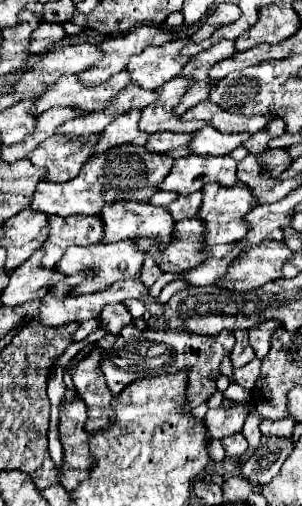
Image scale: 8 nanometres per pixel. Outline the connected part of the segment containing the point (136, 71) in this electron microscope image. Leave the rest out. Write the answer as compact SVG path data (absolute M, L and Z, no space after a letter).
M198 33L190 35L182 41L170 41L160 47L146 47L140 55L134 55L128 61L128 73L132 83L140 85L142 89L156 89L162 83L176 77L190 57L182 57L182 47L190 41L198 39Z

